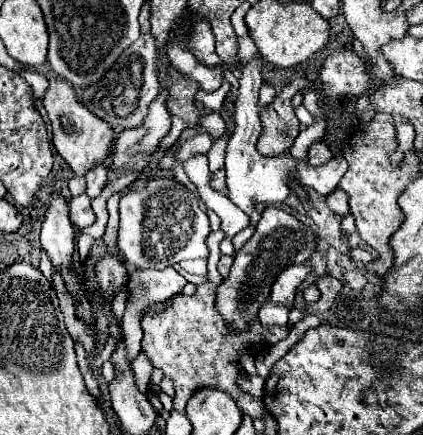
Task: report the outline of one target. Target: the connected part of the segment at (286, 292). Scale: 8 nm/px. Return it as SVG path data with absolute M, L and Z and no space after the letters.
M299 263L299 265L287 267L287 269L277 277L277 281L273 283L271 303L291 309L293 303L295 303L295 291L297 291L297 287L307 279L309 273L311 273L311 265L309 265L309 263L307 263L307 265L305 265L305 263Z

